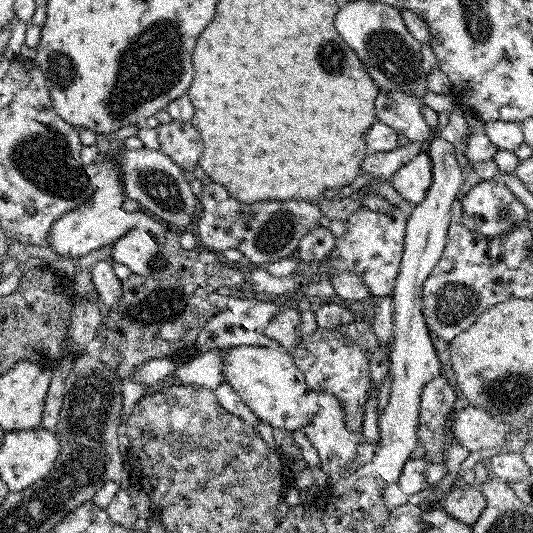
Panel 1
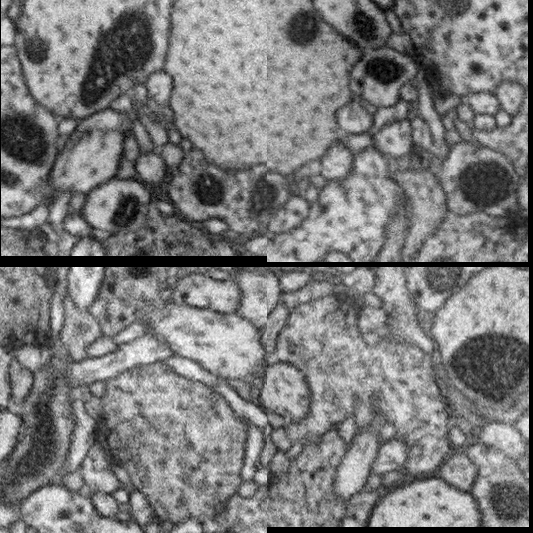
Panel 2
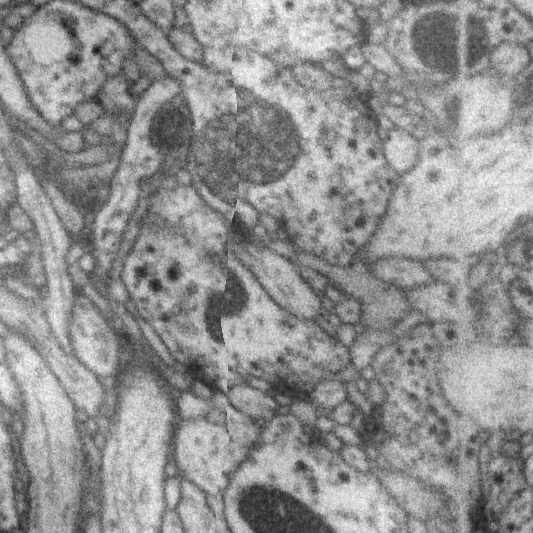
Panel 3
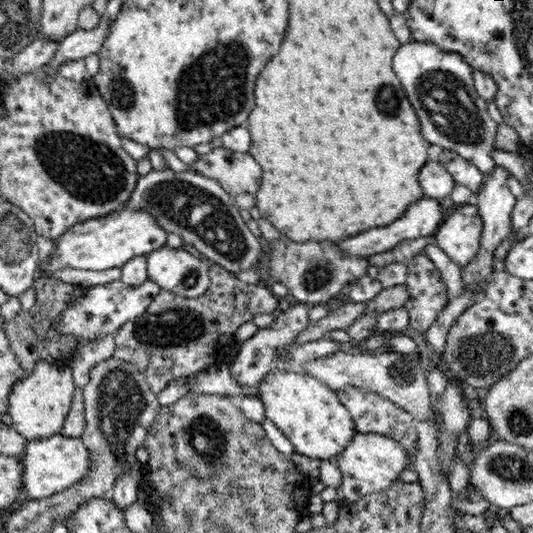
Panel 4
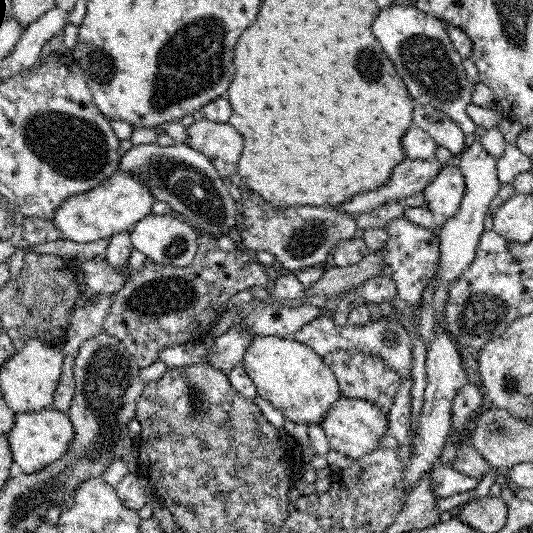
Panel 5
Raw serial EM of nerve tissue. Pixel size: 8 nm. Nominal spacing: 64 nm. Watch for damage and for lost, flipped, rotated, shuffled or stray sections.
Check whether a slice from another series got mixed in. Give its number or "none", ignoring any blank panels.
3

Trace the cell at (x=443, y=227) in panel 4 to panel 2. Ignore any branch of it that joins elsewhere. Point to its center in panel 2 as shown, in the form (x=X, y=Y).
(x=395, y=140)

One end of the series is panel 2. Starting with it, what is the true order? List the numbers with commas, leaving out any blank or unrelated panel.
2, 1, 5, 4

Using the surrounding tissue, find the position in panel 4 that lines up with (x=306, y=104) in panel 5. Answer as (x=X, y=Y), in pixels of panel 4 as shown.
(x=324, y=137)

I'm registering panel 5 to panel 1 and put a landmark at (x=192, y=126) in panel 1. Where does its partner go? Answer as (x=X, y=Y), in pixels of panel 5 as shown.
(x=229, y=127)

